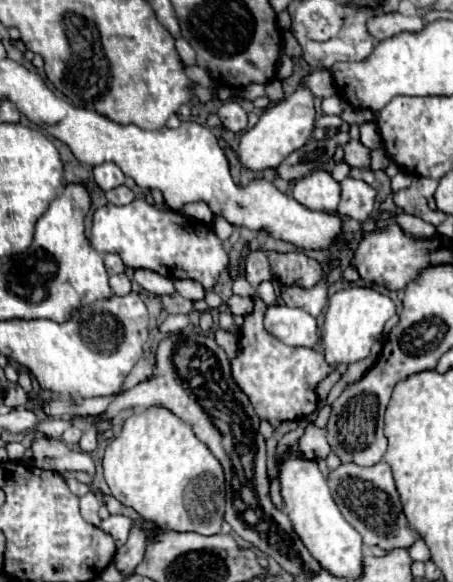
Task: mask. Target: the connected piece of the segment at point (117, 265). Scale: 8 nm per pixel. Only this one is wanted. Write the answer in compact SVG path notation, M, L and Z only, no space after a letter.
M105 254L105 268L107 268L107 274L125 272L125 264L117 254Z

